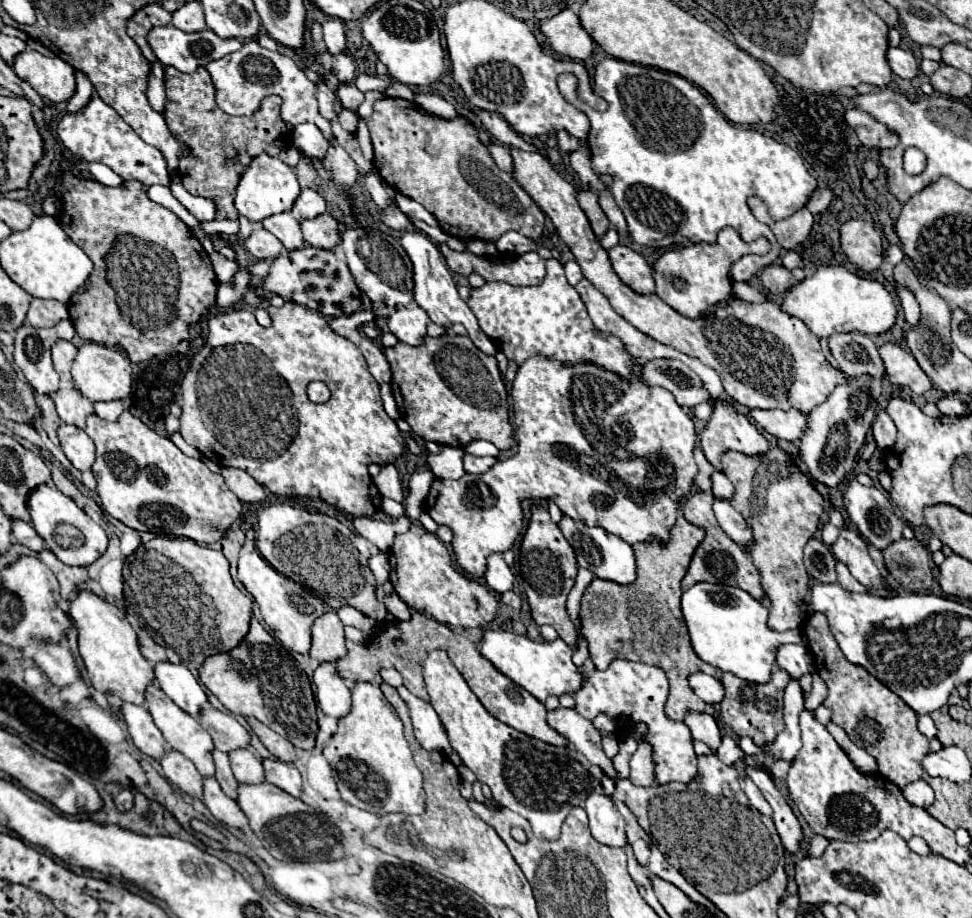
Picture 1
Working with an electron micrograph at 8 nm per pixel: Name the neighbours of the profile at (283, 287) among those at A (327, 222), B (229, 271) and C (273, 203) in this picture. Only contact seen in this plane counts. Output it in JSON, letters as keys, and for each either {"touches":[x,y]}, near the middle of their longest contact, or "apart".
{"A":{"touches":[320,248]},"B":"apart","C":"apart"}

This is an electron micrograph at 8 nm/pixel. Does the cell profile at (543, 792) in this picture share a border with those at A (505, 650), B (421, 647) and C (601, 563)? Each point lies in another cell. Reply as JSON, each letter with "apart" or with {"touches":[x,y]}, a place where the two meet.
{"A":"apart","B":{"touches":[479,699]},"C":"apart"}

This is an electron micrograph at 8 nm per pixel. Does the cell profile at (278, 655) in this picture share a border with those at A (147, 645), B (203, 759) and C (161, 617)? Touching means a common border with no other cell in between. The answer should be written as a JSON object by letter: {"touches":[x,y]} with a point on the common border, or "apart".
{"A":"apart","B":"apart","C":{"touches":[232,648]}}

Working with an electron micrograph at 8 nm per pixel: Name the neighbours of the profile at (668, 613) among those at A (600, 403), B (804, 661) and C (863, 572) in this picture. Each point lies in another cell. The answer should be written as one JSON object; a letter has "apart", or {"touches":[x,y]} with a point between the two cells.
{"A":{"touches":[669,537]},"B":"apart","C":"apart"}

